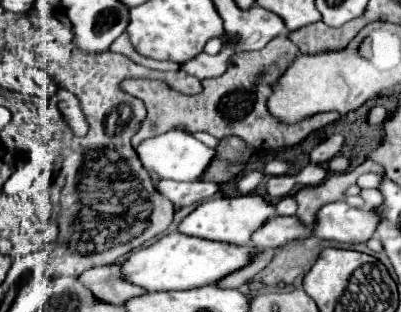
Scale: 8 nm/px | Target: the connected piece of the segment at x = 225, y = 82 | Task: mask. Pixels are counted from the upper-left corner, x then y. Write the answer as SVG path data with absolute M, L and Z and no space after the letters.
M282 33L274 37L260 51L240 51L234 57L230 57L226 73L216 79L204 79L202 93L198 95L174 93L168 85L162 85L160 81L148 81L148 79L124 81L122 89L142 99L148 111L140 131L132 139L132 145L136 147L140 141L166 133L174 129L176 125L184 125L190 133L206 131L214 135L216 139L236 135L244 139L248 147L262 149L262 151L276 151L276 149L300 143L312 131L336 121L338 113L318 113L318 117L310 117L306 121L300 121L298 125L282 125L274 121L270 113L266 113L266 97L270 97L270 83L276 81L282 75L282 71L286 71L286 65L290 65L296 53L298 53L298 47L290 41L286 33Z

